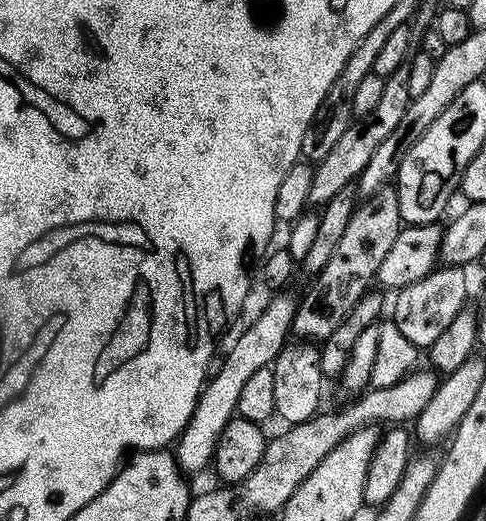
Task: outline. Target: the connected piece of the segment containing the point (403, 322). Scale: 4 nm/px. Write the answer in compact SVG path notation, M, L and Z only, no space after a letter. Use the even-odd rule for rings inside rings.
M441 266L432 271L429 276L421 281L407 285L396 293L397 301L393 304L391 319L399 326L403 338L411 342L419 350L428 349L451 326L451 318L459 314L459 310L466 307L465 300L465 276L460 267Z

